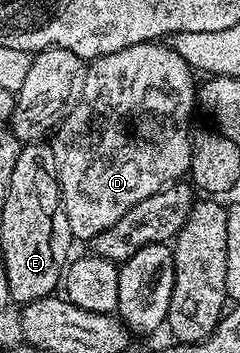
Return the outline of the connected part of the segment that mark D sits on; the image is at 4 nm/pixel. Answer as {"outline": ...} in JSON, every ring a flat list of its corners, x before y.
{"outline":[[147,41,138,43,134,47,126,47,122,51,114,51,114,55,102,55,96,61,88,65,86,71,86,83,82,83,82,95,80,102,75,105,66,115,66,119,56,126,50,137,50,144,54,151,54,163,56,164,56,178,60,184,60,202,66,211,66,223,70,223,70,231,77,242,91,242,93,237,97,237,102,231,114,227,130,207,142,203,142,199,150,199,158,191,167,189,169,185,177,184,181,180,180,176,185,176,190,167,190,155,192,154,192,133,188,124,192,121,192,108,198,105,198,81,194,76,194,71,182,59,182,55,174,51,166,43]]}

